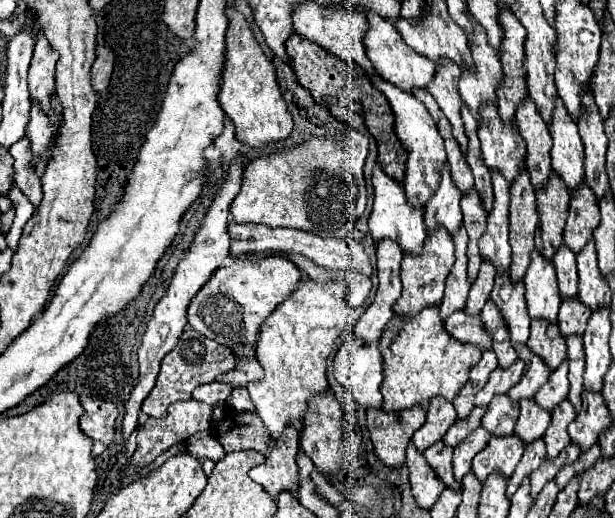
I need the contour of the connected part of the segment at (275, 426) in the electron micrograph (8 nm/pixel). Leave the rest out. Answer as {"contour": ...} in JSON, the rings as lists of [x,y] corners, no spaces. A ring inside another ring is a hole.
{"contour":[[[303,278],[297,286],[297,290],[279,304],[273,314],[267,318],[267,324],[261,326],[259,334],[259,350],[257,360],[265,370],[263,382],[255,382],[255,386],[249,386],[249,396],[257,408],[259,418],[265,422],[271,438],[279,438],[287,426],[301,426],[305,420],[307,404],[315,394],[323,394],[329,390],[327,382],[327,356],[333,350],[335,338],[355,322],[355,310],[347,302],[347,284],[341,280],[319,284],[311,282],[309,278]]]}

